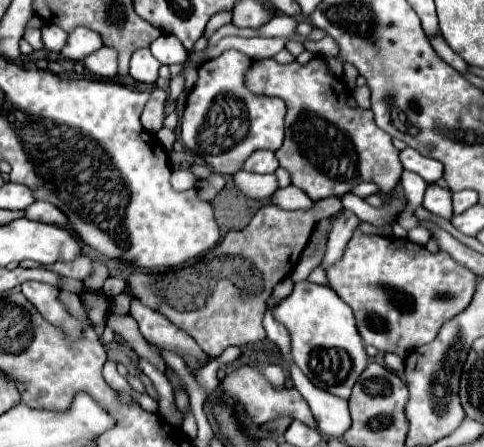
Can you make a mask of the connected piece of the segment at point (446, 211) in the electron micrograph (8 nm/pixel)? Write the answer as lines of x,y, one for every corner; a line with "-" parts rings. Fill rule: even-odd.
436,183
428,185
424,193
424,209
428,209
434,215
450,219
452,215
452,201
450,201
450,189
442,189

